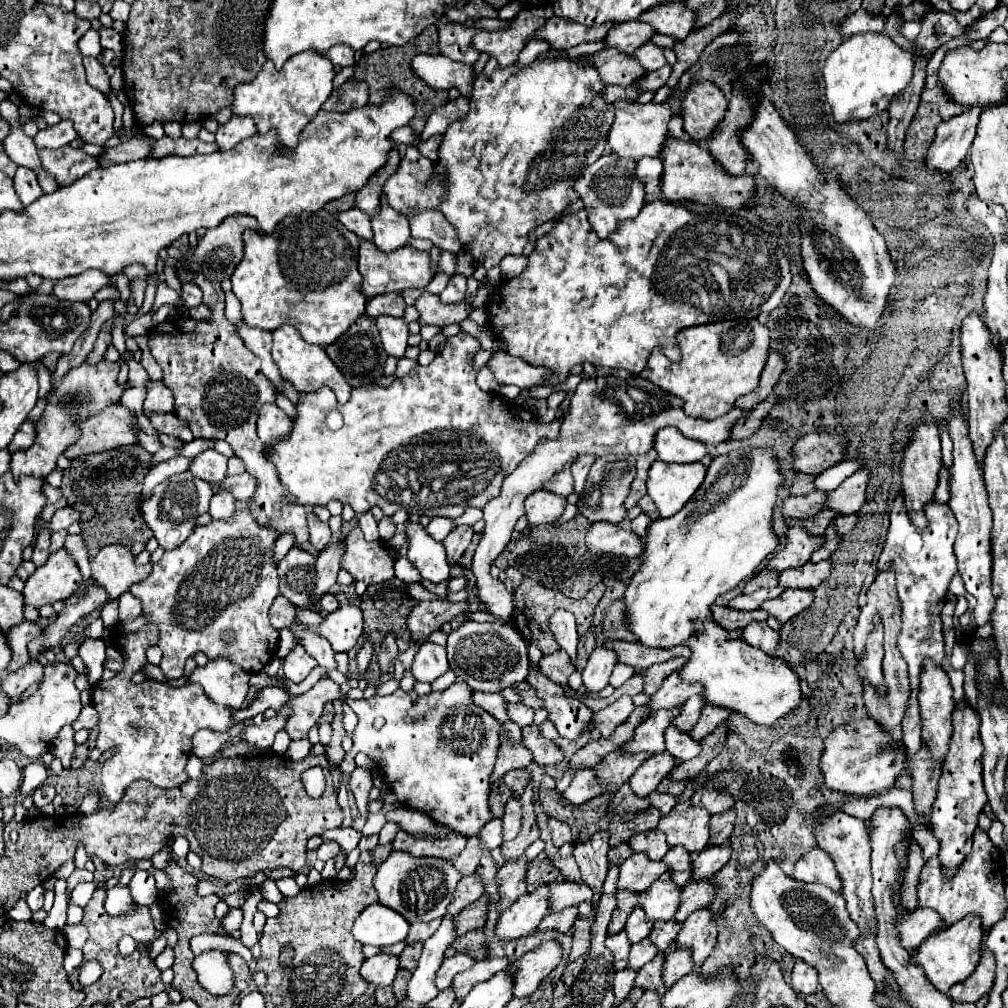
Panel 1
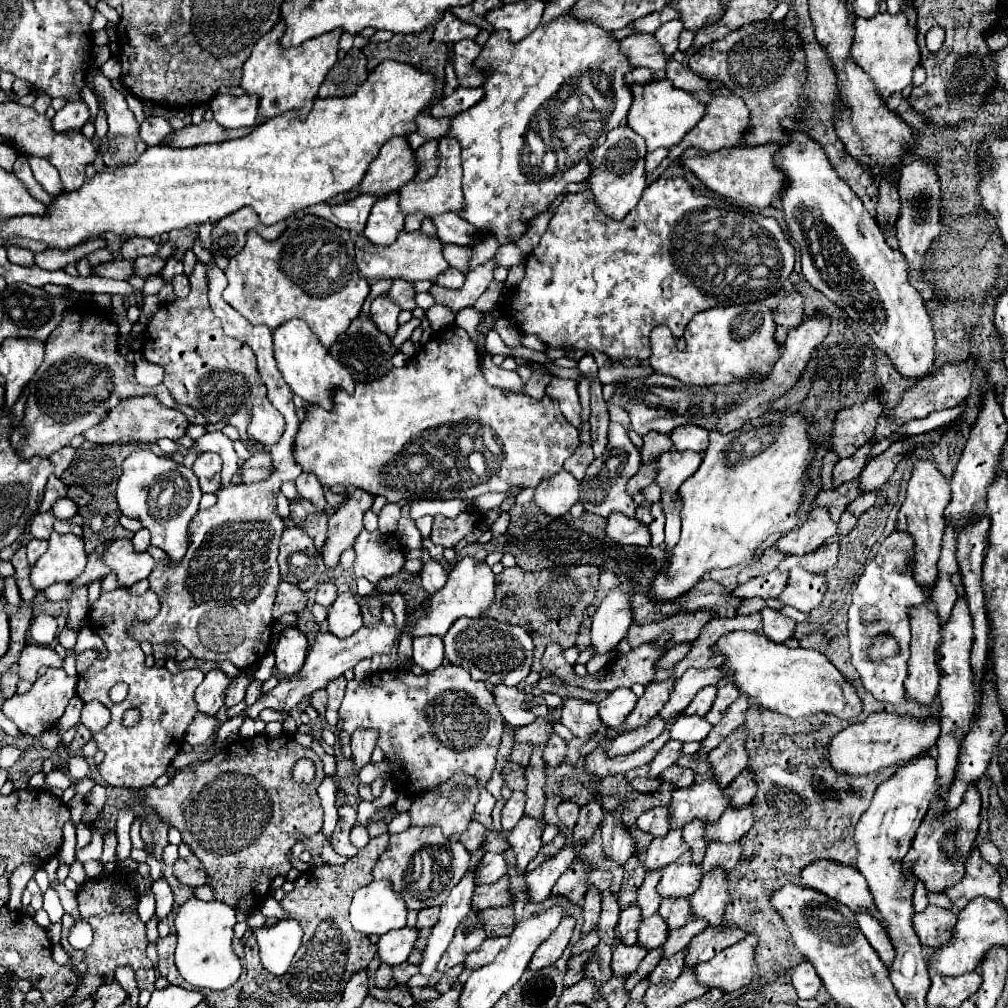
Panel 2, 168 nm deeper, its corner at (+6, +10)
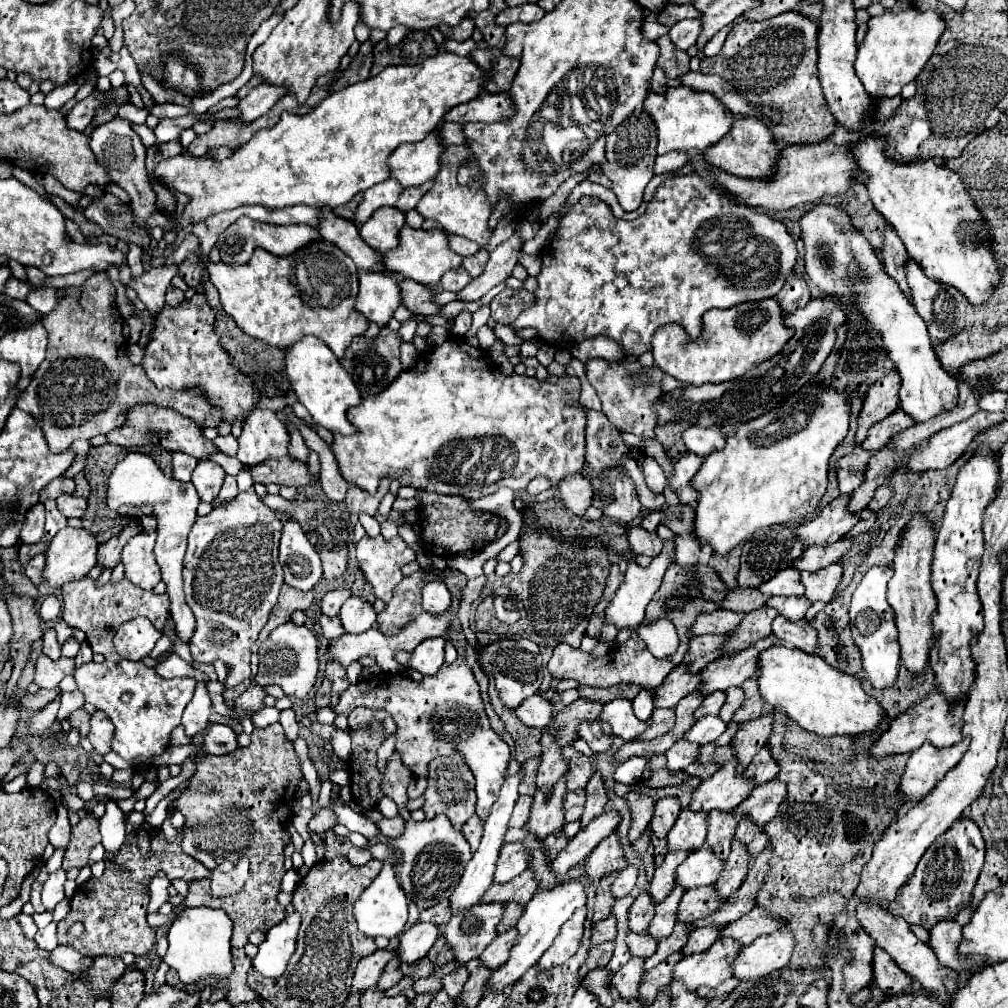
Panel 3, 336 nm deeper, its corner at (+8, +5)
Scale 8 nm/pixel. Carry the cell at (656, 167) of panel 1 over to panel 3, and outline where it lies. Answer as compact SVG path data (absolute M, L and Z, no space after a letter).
M666 153L666 155L658 155L656 157L656 175L660 173L668 173L668 171L676 171L680 167L684 167L688 163L688 155L686 153Z

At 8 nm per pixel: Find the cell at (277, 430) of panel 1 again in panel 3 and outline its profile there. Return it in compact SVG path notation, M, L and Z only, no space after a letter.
M254 409L238 437L238 459L244 465L258 465L266 459L282 459L288 455L290 433L286 425L270 409Z

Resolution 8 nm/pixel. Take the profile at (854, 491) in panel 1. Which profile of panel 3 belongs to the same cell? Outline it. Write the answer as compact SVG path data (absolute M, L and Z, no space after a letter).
M978 411L974 417L956 423L952 427L946 427L942 431L938 431L936 435L930 437L930 441L922 447L916 447L914 455L910 457L908 467L904 467L906 471L928 471L928 469L946 469L950 467L954 461L958 461L968 445L972 443L972 439L1002 423L1004 421L1004 413L988 413L988 411Z

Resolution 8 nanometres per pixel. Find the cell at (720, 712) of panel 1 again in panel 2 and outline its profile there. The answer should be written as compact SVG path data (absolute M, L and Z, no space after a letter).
M732 684L720 686L720 688L718 688L718 694L716 694L716 700L714 700L712 708L710 708L710 712L704 716L706 722L710 722L712 726L716 726L716 724L720 722L722 714L726 712L726 708L738 698L738 694L740 694L740 690L738 690L736 686L732 686Z

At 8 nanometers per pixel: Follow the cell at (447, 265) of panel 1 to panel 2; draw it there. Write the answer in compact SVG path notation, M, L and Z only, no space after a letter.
M446 244L444 246L444 258L448 260L448 264L454 266L454 268L460 268L462 272L466 272L470 256L472 256L472 250L470 248L454 246L454 244Z

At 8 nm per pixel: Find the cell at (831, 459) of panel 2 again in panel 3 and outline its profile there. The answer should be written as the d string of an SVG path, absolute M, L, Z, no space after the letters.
M856 447L854 453L838 461L838 487L842 495L854 493L862 485L870 457L872 455L866 453L862 447Z

